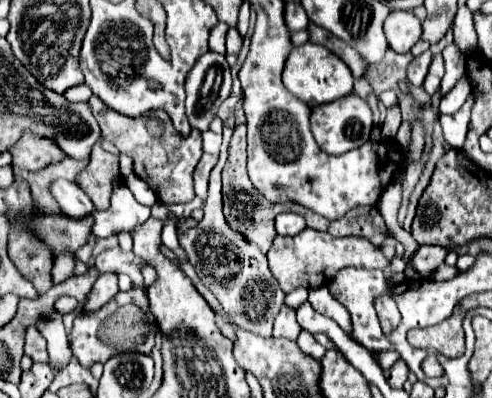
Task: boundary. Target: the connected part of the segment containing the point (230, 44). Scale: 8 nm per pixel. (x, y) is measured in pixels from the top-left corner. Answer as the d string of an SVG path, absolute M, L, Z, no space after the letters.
M230 29L228 31L228 39L226 39L226 53L228 55L238 55L240 53L240 49L242 49L242 37L240 37L240 33L238 33L238 29Z

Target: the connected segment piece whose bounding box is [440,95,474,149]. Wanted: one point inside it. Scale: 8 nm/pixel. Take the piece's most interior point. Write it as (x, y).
(453, 126)

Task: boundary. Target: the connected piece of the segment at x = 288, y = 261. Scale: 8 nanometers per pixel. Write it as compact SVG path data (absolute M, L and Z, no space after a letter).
M304 229L294 237L276 237L268 251L268 265L284 293L290 293L298 287L316 289L328 285L334 275L344 267L362 267L362 269L386 269L390 259L384 257L380 247L368 243L362 237L332 237L314 229Z

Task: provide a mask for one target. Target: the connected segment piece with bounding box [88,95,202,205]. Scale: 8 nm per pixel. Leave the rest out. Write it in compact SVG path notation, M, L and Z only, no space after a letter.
M92 95L88 103L102 129L102 139L114 143L120 149L120 153L132 157L134 173L154 189L154 193L162 203L172 205L172 203L188 203L194 199L192 173L202 157L202 139L198 129L192 129L188 135L174 131L168 113L162 109L150 111L140 117L126 117L110 109L96 95Z

